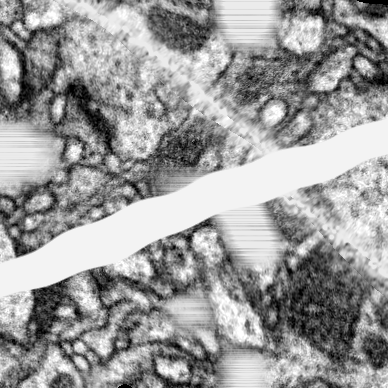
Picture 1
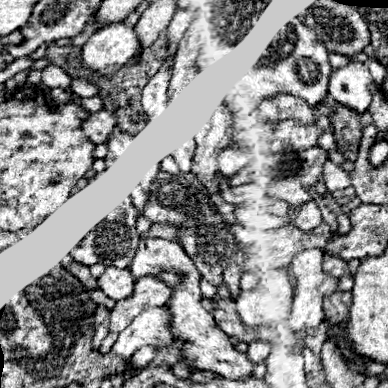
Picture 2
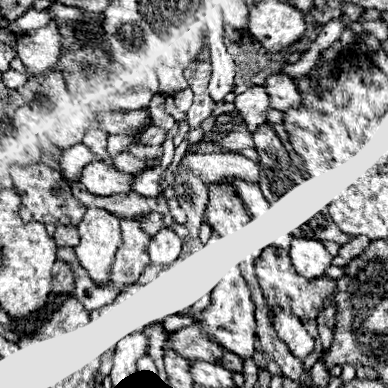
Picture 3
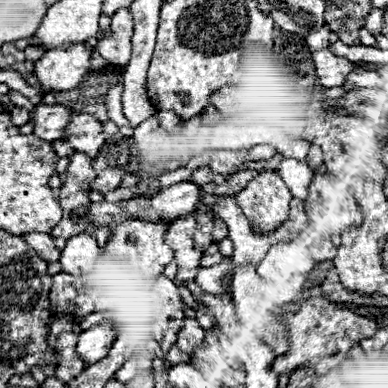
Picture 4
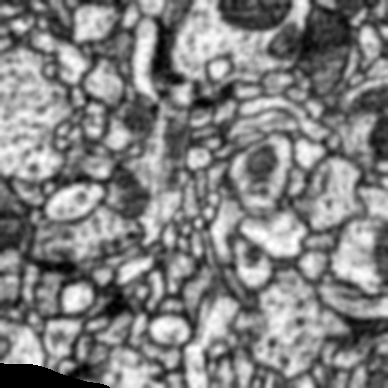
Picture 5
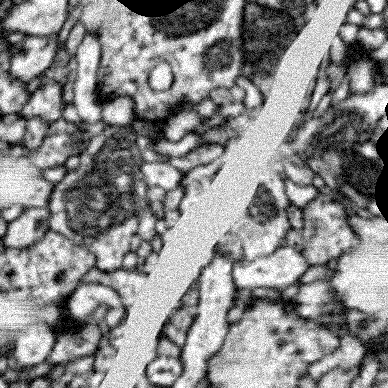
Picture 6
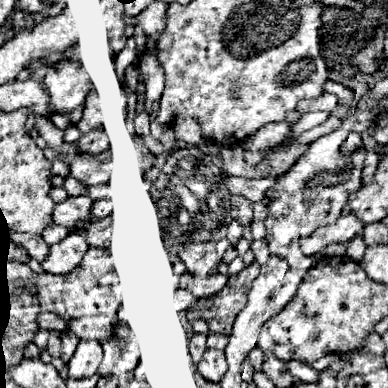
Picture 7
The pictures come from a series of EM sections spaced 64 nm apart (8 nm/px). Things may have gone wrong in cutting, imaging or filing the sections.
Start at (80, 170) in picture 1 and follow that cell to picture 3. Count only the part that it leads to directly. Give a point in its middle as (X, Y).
(125, 206)

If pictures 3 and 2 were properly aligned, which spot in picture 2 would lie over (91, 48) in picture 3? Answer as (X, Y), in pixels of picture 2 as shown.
(338, 96)

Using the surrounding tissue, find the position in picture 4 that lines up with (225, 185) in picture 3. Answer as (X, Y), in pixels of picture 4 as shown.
(133, 229)

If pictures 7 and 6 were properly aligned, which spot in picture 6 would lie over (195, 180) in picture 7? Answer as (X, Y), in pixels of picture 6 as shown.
(113, 165)

